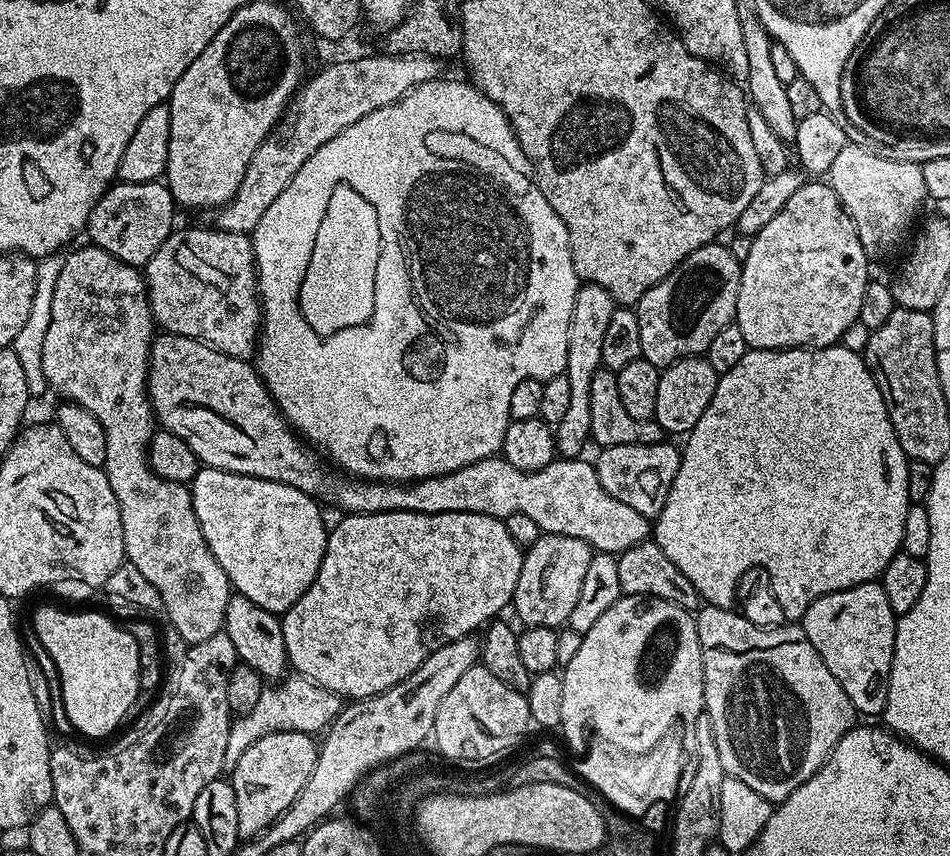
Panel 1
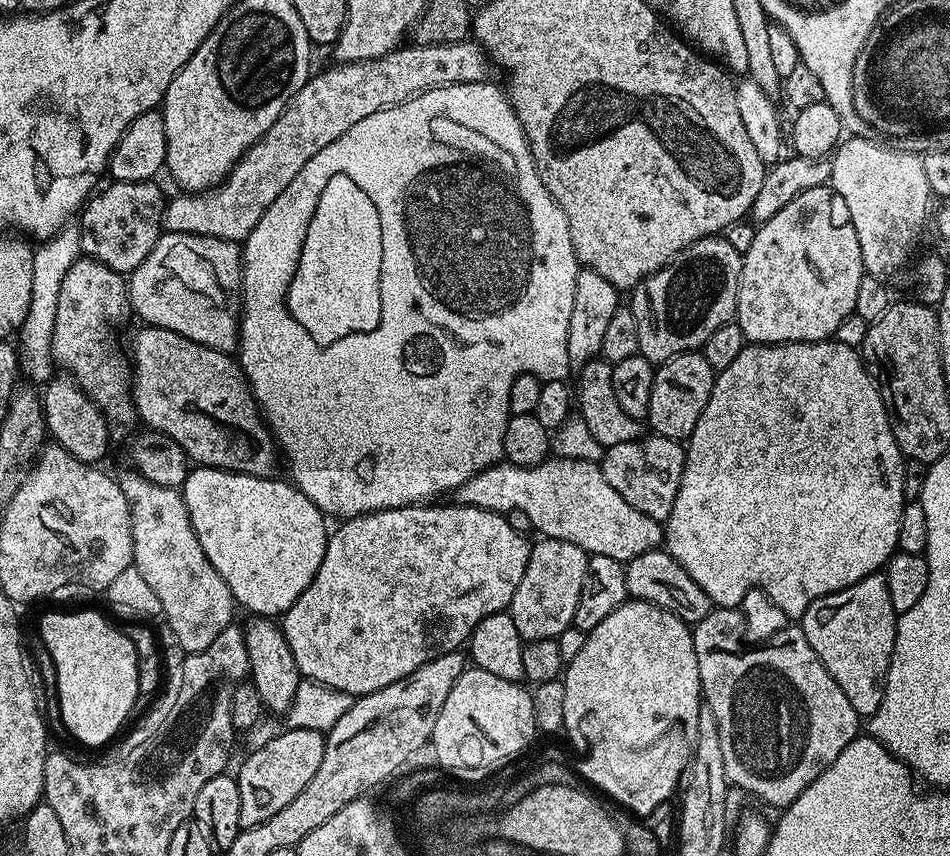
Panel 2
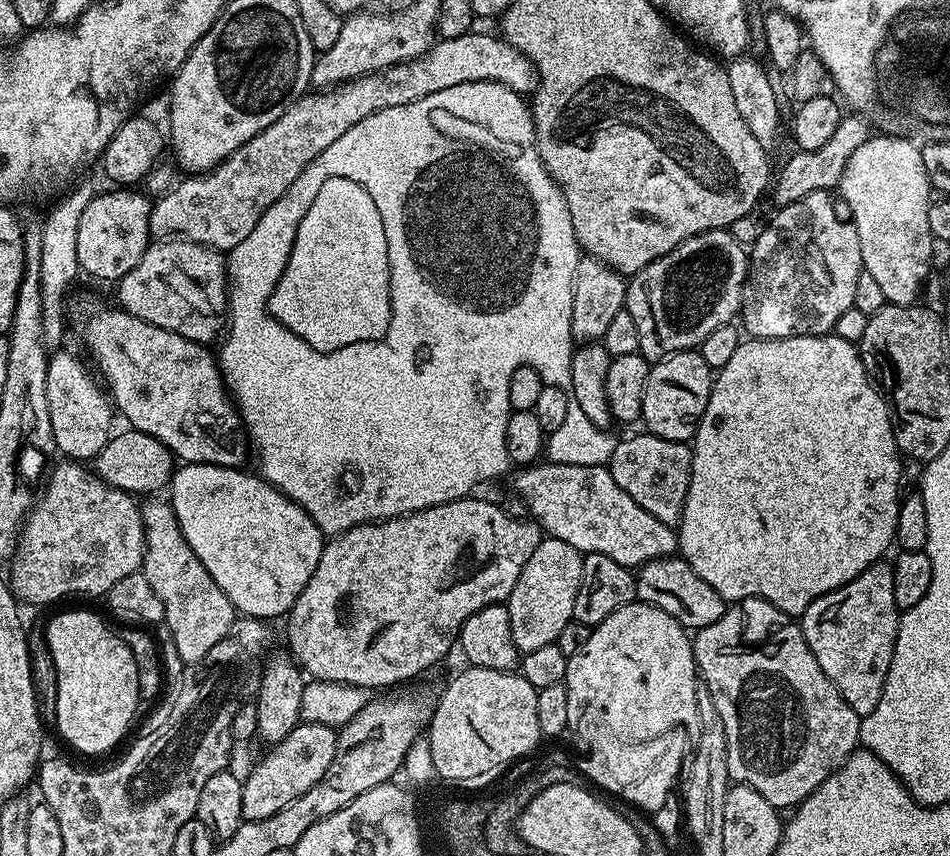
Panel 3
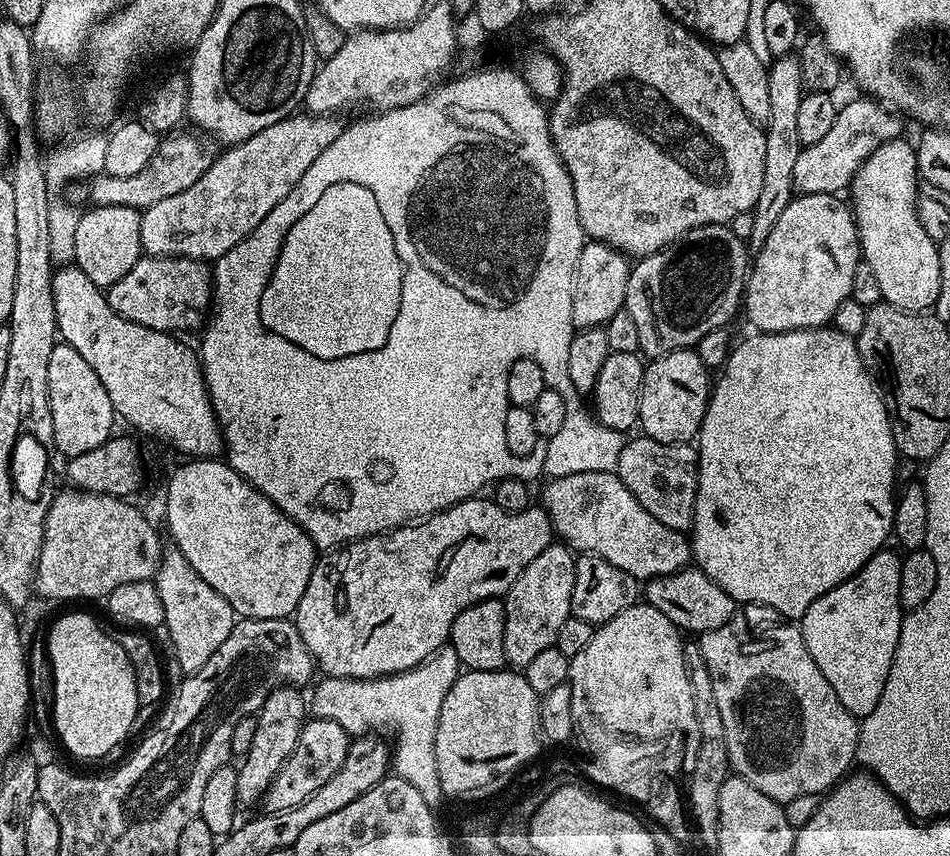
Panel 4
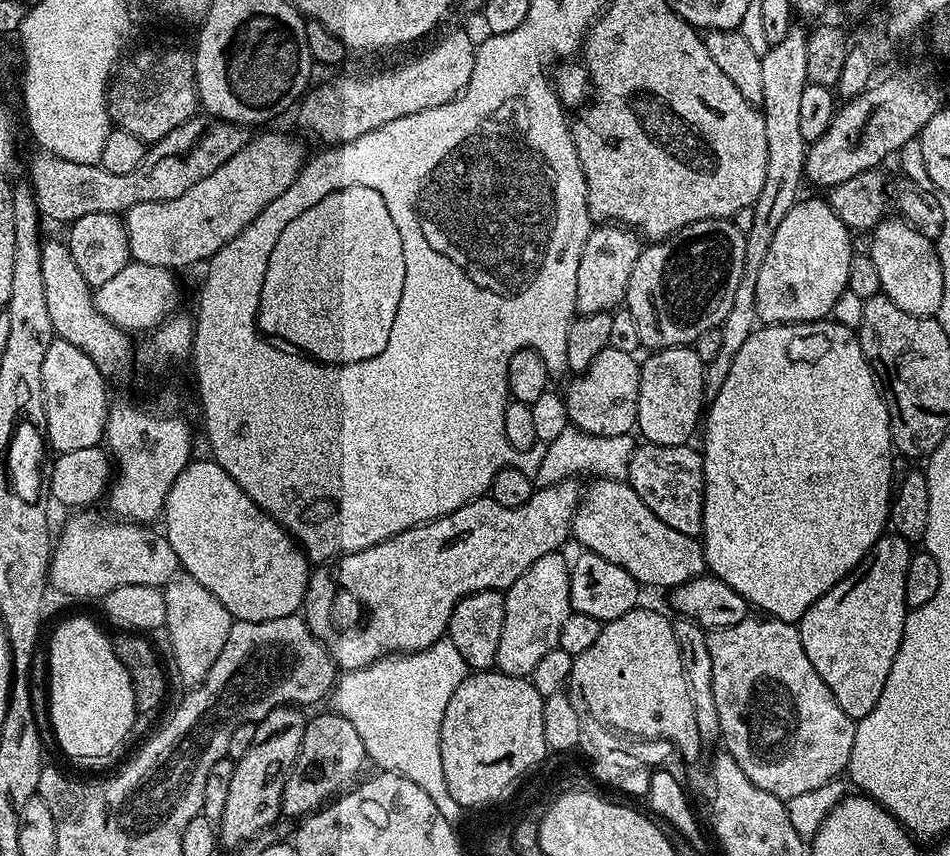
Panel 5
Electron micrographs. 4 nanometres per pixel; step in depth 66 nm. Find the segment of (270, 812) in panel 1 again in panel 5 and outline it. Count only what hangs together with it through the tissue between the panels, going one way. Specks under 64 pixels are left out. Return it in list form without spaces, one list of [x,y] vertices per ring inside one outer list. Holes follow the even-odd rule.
[[[325,710],[313,720],[311,717],[304,725],[304,737],[296,765],[288,773],[288,780],[284,783],[284,793],[280,799],[281,813],[285,817],[303,818],[317,811],[361,775],[359,772],[363,764],[366,764],[366,757],[362,738],[358,738],[358,730],[354,730],[354,726],[346,722],[346,718],[337,716],[331,710]]]

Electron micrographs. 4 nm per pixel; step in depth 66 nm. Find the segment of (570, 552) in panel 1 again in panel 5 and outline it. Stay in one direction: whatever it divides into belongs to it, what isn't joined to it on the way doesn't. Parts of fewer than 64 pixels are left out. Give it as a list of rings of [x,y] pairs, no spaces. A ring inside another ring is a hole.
[[[563,551],[546,554],[546,558],[538,558],[534,566],[530,566],[504,592],[504,621],[502,622],[502,638],[498,642],[496,668],[508,676],[531,677],[534,666],[545,654],[550,654],[558,642],[558,630],[562,630],[562,622],[566,622],[572,611],[570,602],[570,567],[569,557],[564,557]]]

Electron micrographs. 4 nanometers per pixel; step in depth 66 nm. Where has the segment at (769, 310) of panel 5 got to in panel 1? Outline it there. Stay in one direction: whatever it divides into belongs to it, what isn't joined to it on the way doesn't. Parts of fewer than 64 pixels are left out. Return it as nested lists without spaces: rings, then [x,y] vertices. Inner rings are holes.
[[[805,182],[798,191],[792,195],[790,202],[774,214],[774,219],[757,236],[752,237],[750,254],[742,261],[740,269],[740,285],[738,286],[738,302],[736,303],[735,323],[738,330],[742,330],[749,349],[753,348],[831,348],[846,334],[846,326],[850,326],[860,318],[862,310],[862,294],[866,294],[866,286],[870,279],[868,273],[870,256],[864,252],[862,243],[858,238],[858,230],[854,222],[847,216],[846,210],[839,202],[839,196],[828,182]]]

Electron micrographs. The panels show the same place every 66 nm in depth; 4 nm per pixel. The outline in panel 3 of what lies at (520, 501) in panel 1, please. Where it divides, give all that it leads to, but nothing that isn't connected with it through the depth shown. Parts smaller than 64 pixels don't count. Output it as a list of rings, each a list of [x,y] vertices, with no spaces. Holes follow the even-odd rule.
[[[88,304],[81,310],[80,316],[84,319],[80,324],[80,336],[100,367],[102,380],[104,375],[103,383],[110,393],[115,411],[128,419],[129,429],[158,438],[158,442],[166,445],[177,461],[186,464],[217,464],[223,468],[240,468],[243,465],[249,445],[240,413],[224,386],[224,373],[217,357],[213,353],[211,356],[205,345],[182,338],[182,334],[162,330],[162,326],[142,322],[142,318],[134,318],[134,314],[119,306],[107,308],[104,304]],[[537,462],[521,467],[517,472],[520,473],[516,476],[515,495],[524,504],[527,515],[551,539],[566,542],[581,554],[606,554],[606,558],[614,558],[614,562],[622,566],[639,570],[646,562],[661,560],[663,556],[671,556],[677,551],[677,529],[666,522],[658,522],[654,514],[646,514],[646,510],[642,510],[642,506],[638,506],[638,502],[634,502],[618,482],[614,482],[605,466],[562,466]]]

